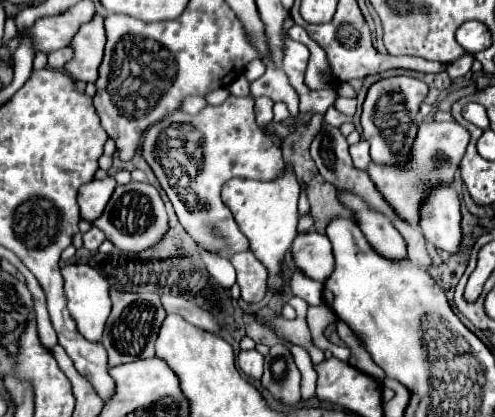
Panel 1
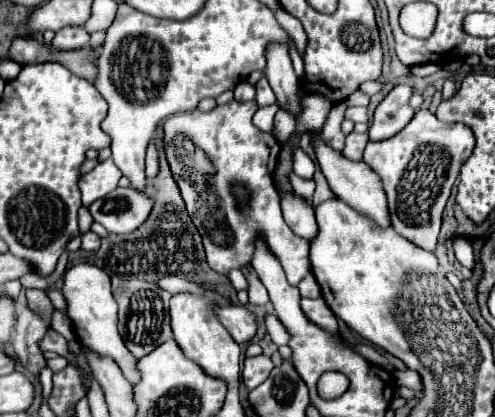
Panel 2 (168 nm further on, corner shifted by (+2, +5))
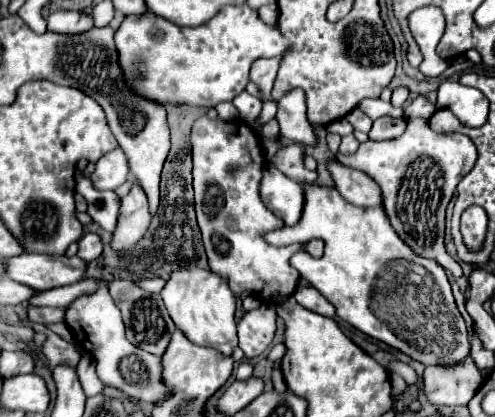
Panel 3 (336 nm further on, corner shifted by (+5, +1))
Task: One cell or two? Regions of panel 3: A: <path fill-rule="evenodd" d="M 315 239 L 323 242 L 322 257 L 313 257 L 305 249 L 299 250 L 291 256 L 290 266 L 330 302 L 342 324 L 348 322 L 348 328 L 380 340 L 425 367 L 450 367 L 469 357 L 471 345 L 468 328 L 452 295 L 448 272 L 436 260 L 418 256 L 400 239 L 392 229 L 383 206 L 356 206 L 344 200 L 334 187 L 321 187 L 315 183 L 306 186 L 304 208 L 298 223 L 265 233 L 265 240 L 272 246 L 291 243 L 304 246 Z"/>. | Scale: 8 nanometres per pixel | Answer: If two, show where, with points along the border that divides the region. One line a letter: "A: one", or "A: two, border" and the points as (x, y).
A: one

